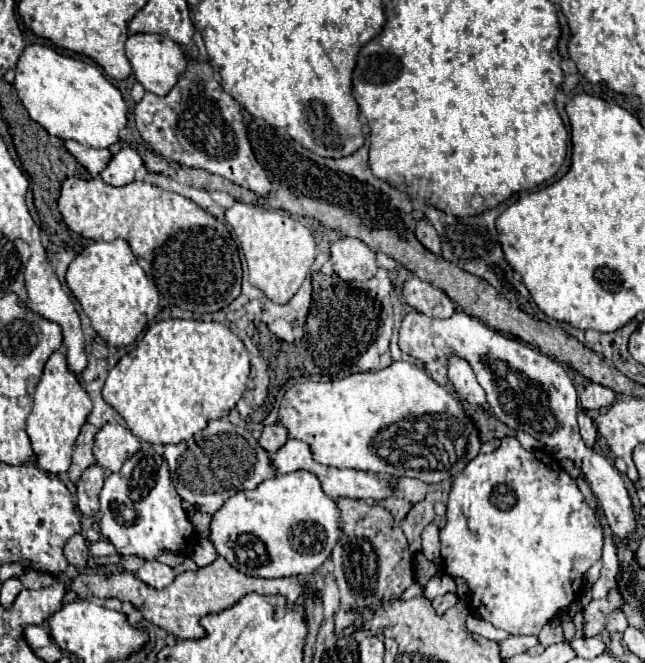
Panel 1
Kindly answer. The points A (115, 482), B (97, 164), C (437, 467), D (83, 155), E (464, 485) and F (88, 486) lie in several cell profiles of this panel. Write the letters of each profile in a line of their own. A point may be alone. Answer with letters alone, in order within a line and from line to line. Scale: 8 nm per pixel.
A
B D
C
E
F

